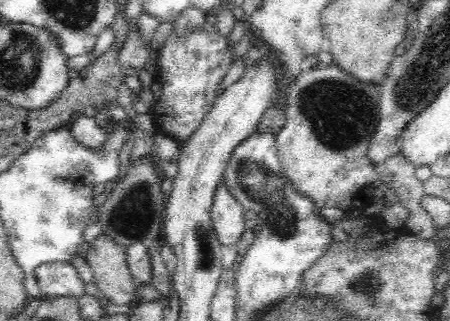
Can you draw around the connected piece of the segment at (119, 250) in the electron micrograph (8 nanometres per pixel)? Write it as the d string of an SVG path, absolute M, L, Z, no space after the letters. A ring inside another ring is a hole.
M101 234L83 250L84 258L93 271L94 285L111 304L135 304L137 286L128 269L125 249L124 245Z

